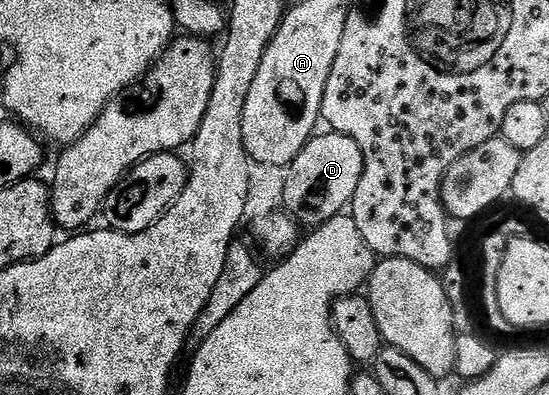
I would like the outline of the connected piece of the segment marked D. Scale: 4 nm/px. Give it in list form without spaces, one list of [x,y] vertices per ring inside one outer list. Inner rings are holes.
[[[332,130],[323,132],[314,135],[289,165],[283,201],[284,211],[309,230],[342,215],[352,205],[363,174],[363,154],[351,137]]]

